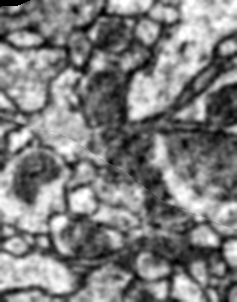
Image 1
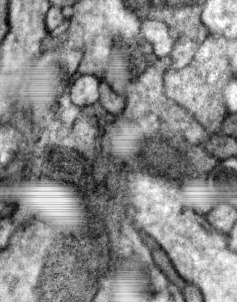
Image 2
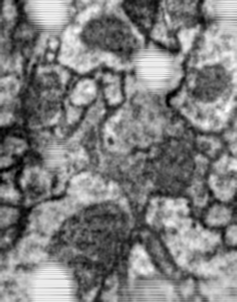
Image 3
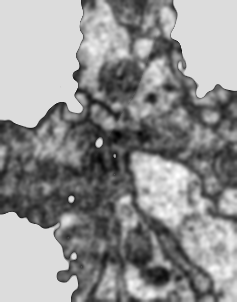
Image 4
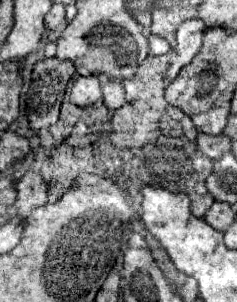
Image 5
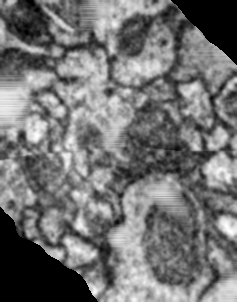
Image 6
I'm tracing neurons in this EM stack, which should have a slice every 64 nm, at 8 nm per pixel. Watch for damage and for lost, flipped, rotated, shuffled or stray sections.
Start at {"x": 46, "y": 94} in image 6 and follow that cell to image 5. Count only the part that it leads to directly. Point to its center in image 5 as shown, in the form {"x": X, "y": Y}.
{"x": 114, "y": 92}

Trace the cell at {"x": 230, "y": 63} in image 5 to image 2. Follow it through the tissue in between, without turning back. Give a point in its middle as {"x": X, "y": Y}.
{"x": 200, "y": 88}

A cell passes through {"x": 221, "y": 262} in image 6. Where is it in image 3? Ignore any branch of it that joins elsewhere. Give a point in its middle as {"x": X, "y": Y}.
{"x": 110, "y": 296}

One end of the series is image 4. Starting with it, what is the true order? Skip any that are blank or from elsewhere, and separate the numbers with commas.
4, 2, 1, 5, 3, 6

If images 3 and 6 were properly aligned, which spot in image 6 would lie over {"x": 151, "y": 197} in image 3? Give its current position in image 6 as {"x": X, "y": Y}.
{"x": 192, "y": 166}

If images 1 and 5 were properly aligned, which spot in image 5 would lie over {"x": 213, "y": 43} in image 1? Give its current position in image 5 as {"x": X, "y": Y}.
{"x": 198, "y": 279}

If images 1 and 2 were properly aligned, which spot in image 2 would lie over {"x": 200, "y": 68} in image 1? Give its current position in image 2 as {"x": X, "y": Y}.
{"x": 176, "y": 261}

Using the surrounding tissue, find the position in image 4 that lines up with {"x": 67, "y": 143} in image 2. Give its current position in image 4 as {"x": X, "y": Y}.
{"x": 59, "y": 160}

